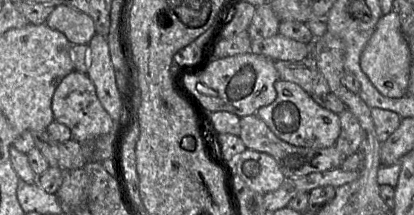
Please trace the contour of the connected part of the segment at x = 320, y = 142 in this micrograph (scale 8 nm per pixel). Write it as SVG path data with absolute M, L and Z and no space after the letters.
M278 79L274 88L277 92L275 101L259 108L255 114L278 138L298 147L327 148L335 145L340 134L338 114L318 105L311 95L296 83Z

